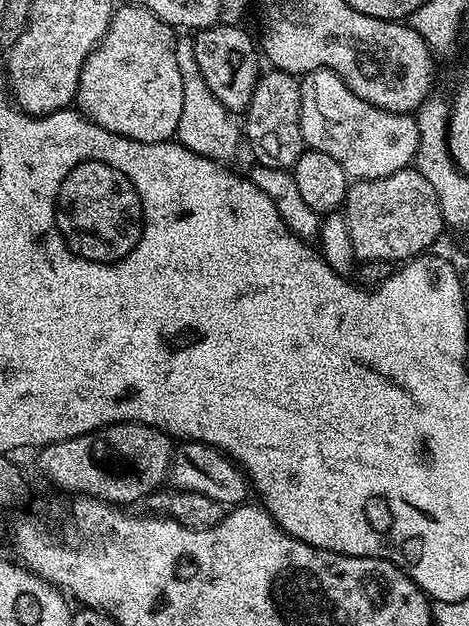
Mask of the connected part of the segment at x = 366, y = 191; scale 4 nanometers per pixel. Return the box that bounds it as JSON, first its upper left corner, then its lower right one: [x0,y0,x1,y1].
[341,167,445,263]

